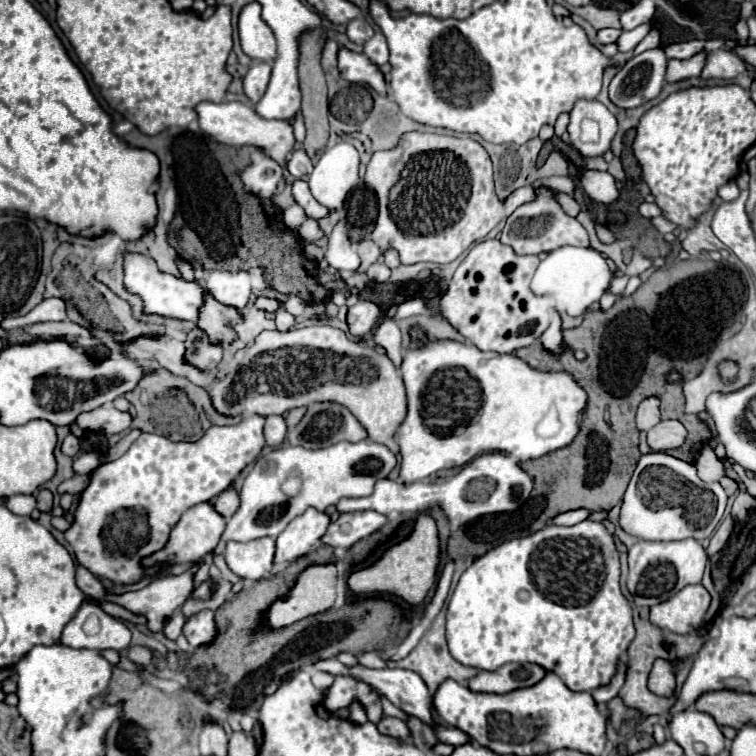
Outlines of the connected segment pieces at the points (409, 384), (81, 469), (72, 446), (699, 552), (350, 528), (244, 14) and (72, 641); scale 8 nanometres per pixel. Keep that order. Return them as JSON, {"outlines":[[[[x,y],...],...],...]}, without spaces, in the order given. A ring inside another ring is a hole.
{"outlines":[[[[426,341],[424,345],[414,345],[406,351],[404,355],[404,363],[400,367],[402,377],[404,377],[404,385],[406,385],[406,393],[408,393],[408,415],[404,419],[404,423],[398,429],[398,443],[400,443],[400,455],[402,455],[402,465],[400,465],[400,479],[404,483],[414,483],[414,481],[422,481],[432,477],[436,471],[440,469],[452,469],[452,467],[462,467],[466,463],[470,463],[474,457],[482,455],[482,453],[494,453],[494,451],[502,451],[502,453],[514,453],[518,457],[518,461],[532,461],[532,459],[540,459],[552,451],[558,451],[562,447],[568,447],[574,437],[580,431],[580,423],[584,417],[584,407],[588,403],[588,395],[586,391],[576,383],[576,379],[566,373],[566,371],[542,371],[542,369],[534,369],[530,367],[526,361],[522,361],[516,355],[500,355],[500,353],[484,353],[474,345],[464,345],[458,341]]],[[[90,451],[90,453],[84,453],[84,455],[76,457],[72,469],[74,469],[76,475],[88,475],[90,471],[94,471],[100,465],[100,461],[102,461],[100,451]]],[[[72,433],[64,437],[64,441],[62,441],[62,453],[68,455],[68,457],[74,457],[78,453],[78,439]]],[[[696,539],[682,541],[638,541],[628,551],[628,581],[626,587],[640,607],[654,607],[674,597],[686,585],[700,583],[706,567],[706,551]]],[[[356,511],[356,513],[342,513],[334,523],[330,523],[322,541],[330,547],[350,549],[356,541],[372,535],[386,523],[386,515],[376,511]]],[[[258,1],[242,7],[238,17],[238,33],[242,51],[258,61],[272,61],[276,57],[276,37],[260,17]]],[[[84,603],[76,617],[64,627],[60,643],[74,649],[126,649],[130,645],[130,629],[110,615],[106,615],[96,603]]]]}

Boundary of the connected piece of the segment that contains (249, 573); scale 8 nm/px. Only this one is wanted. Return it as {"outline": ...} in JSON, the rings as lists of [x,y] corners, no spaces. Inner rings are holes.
{"outline":[[[262,537],[246,543],[230,541],[226,543],[224,557],[228,567],[242,579],[256,581],[260,577],[268,577],[274,559],[274,539]]]}

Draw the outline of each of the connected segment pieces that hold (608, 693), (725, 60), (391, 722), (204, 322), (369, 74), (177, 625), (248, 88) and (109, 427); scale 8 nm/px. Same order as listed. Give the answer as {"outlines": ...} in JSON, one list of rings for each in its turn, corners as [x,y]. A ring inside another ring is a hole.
{"outlines":[[[[620,663],[618,665],[618,673],[612,677],[612,681],[606,685],[606,687],[600,687],[600,689],[594,689],[592,691],[592,697],[598,705],[606,705],[610,699],[614,699],[622,687],[622,679],[624,679],[624,671],[626,671],[626,665]]],[[[718,49],[718,51],[708,51],[706,65],[704,65],[700,77],[702,79],[734,79],[736,75],[740,75],[744,71],[746,71],[746,67],[736,53]]],[[[384,717],[378,723],[378,731],[390,737],[398,737],[398,739],[408,739],[410,737],[410,729],[406,725],[406,721],[402,719],[394,719],[394,717]]],[[[206,295],[206,303],[200,311],[198,327],[210,339],[210,343],[232,343],[236,341],[236,331],[230,331],[230,325],[224,321],[224,309],[234,309],[220,305],[214,297]]],[[[346,47],[338,49],[338,69],[342,79],[350,83],[366,83],[372,89],[376,89],[380,95],[386,95],[386,81],[380,73],[380,69],[366,59],[364,53],[350,51]]],[[[180,609],[174,611],[174,615],[168,619],[168,623],[166,623],[166,627],[164,627],[164,635],[166,635],[168,639],[176,639],[176,637],[182,633],[184,621],[186,621],[184,613],[182,613]]],[[[254,63],[244,77],[244,93],[252,103],[258,103],[264,95],[270,81],[270,65],[268,63]]],[[[98,407],[94,411],[78,415],[76,423],[80,429],[100,429],[106,435],[114,435],[126,431],[132,425],[132,415],[128,411],[118,411],[116,407]]]]}

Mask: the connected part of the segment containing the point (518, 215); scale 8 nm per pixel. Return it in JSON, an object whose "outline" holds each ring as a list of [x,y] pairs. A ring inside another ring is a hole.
{"outline":[[[538,189],[536,199],[532,203],[526,203],[518,207],[506,221],[506,227],[500,235],[500,241],[510,245],[518,255],[538,255],[538,253],[548,253],[554,249],[560,249],[564,245],[578,245],[578,247],[588,247],[588,233],[586,229],[574,219],[568,217],[562,207],[556,203],[552,189]],[[550,215],[550,219],[538,219]]]}

